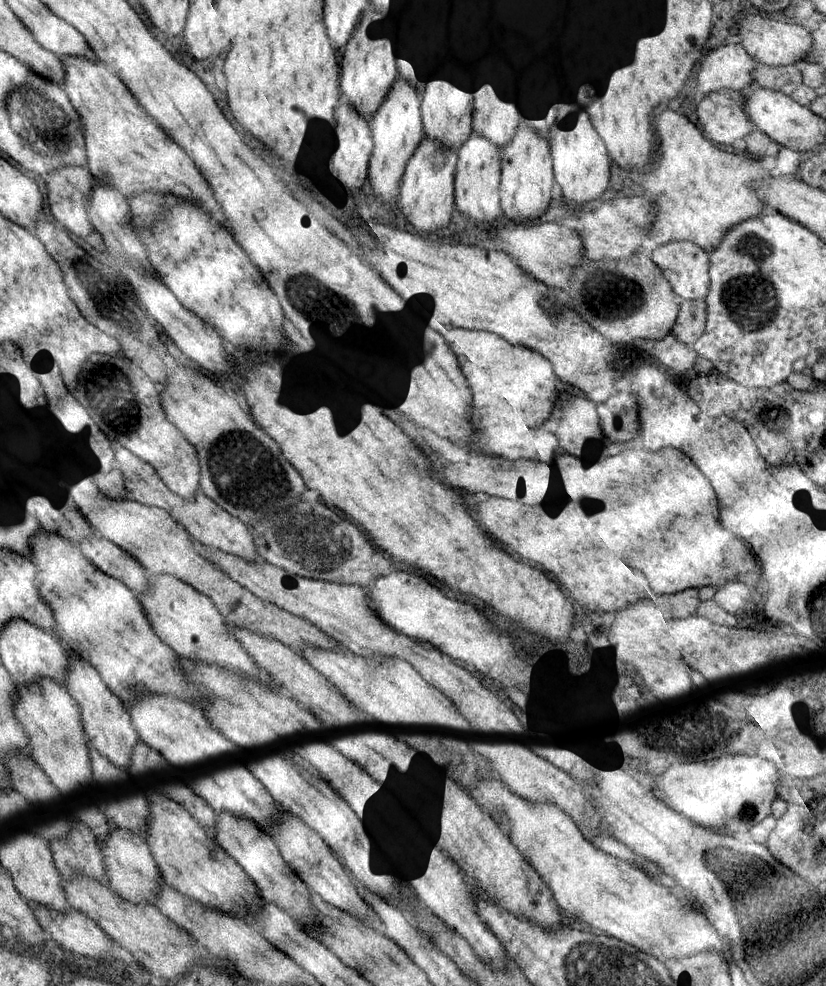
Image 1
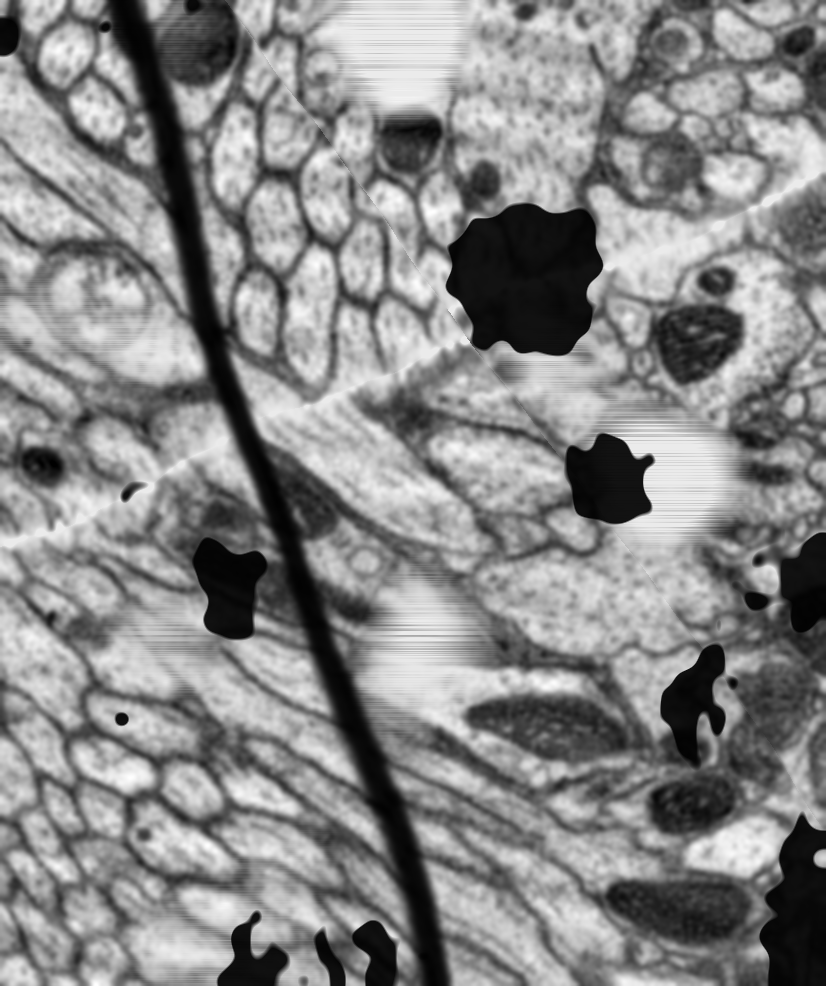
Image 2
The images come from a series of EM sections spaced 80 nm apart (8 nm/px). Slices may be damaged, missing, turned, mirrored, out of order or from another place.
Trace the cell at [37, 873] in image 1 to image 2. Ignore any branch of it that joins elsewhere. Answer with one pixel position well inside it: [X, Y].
[18, 985]

